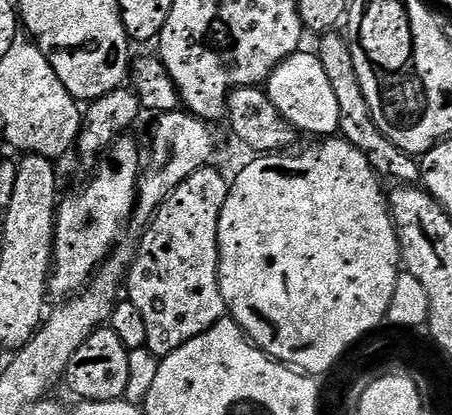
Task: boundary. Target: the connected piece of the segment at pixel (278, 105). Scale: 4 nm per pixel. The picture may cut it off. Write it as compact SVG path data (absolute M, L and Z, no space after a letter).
M298 50L273 69L267 81L267 91L271 102L281 116L291 122L298 133L310 132L313 138L329 138L339 129L339 101L327 73L323 71L323 62L312 52Z

